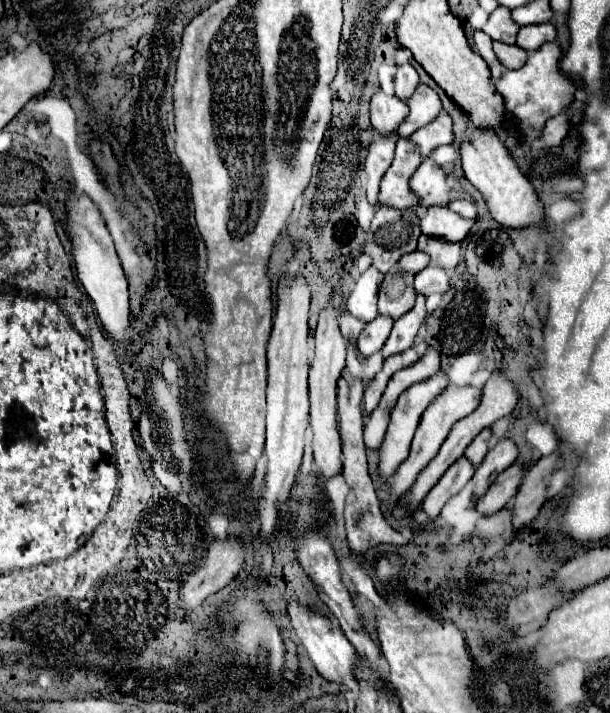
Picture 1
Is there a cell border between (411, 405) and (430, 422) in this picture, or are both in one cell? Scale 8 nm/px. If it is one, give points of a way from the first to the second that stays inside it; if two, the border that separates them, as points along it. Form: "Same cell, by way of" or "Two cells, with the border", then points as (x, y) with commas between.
Two cells, with the border (409, 456), (411, 444), (421, 421), (421, 416), (426, 412), (429, 404), (432, 404), (433, 400), (448, 385)

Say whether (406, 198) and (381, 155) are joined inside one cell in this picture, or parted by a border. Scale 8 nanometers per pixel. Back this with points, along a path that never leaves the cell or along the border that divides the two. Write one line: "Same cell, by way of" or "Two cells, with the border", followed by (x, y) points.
Two cells, with the border (378, 205), (378, 193), (380, 192), (380, 183), (382, 177), (387, 173), (389, 166), (393, 163), (398, 137)

